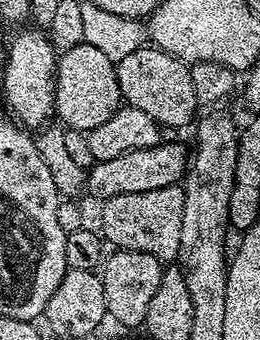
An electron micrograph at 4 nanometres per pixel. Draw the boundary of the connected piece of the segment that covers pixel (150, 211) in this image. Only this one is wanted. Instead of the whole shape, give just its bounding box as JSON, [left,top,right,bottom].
[99,184,185,262]

